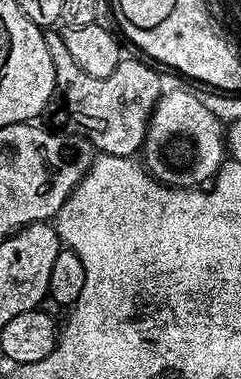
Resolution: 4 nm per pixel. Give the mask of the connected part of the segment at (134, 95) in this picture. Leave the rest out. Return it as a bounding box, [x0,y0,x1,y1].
[46,30,161,156]

